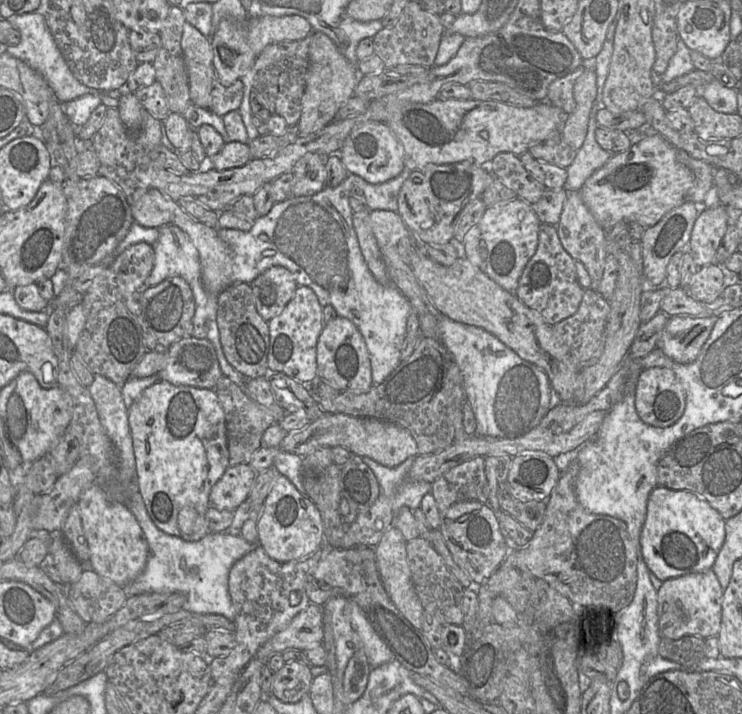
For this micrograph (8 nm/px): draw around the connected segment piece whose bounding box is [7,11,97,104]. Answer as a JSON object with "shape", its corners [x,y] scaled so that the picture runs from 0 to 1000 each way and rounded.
{"shape":[[[46,15],[23,20],[13,22],[9,28],[16,34],[18,39],[24,41],[28,46],[27,60],[23,63],[9,62],[9,73],[53,101],[61,109],[81,144],[88,146],[112,133],[131,129],[101,109],[78,69],[57,18]]]}

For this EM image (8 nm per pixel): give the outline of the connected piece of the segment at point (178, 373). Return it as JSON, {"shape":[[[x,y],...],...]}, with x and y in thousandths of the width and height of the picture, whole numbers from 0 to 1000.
{"shape":[[[247,473],[224,492],[224,508],[213,522],[233,539],[287,546],[301,527],[287,483],[279,475]]]}

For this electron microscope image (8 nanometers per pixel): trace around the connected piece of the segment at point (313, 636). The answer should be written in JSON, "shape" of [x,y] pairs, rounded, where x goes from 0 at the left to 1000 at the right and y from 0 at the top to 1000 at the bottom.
{"shape":[[[425,845],[403,857],[379,884],[369,888],[346,910],[344,920],[360,924],[369,916],[399,909],[411,910],[435,896],[434,850]]]}

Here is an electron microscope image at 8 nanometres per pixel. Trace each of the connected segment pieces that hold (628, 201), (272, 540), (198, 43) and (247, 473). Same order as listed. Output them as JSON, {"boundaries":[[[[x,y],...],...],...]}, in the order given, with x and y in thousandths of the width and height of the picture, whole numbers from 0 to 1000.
{"boundaries":[[[[885,186],[869,190],[845,211],[829,216],[787,255],[780,270],[817,325],[836,310],[860,311],[872,319],[925,283],[945,287],[954,270],[965,272],[961,241],[960,231],[907,204]]],[[[376,665],[365,679],[346,728],[346,742],[348,762],[364,782],[380,789],[408,784],[422,777],[437,761],[435,732],[429,711],[381,665]]],[[[251,31],[244,64],[252,95],[257,144],[280,153],[286,116],[290,111],[283,53]]],[[[337,650],[309,653],[283,689],[283,707],[315,717],[334,699],[345,664]]]]}

